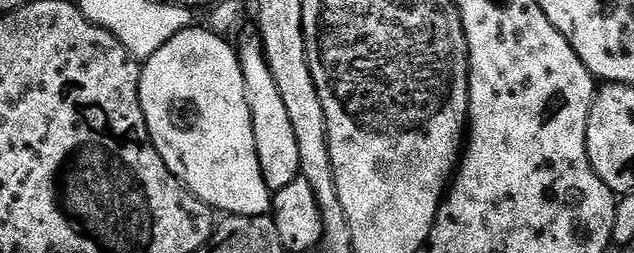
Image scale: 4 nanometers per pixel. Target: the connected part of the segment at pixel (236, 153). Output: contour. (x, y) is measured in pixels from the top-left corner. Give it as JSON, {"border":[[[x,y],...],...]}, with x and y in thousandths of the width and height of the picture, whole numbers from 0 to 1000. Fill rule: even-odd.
{"border":[[[301,99],[278,130],[265,178],[246,194],[246,209],[222,253],[221,415],[240,573],[246,573],[246,605],[252,605],[270,684],[339,838],[358,854],[421,846],[429,818],[429,763],[416,715],[404,605],[397,447],[375,206],[356,174],[361,166],[352,142],[312,103]]]}

